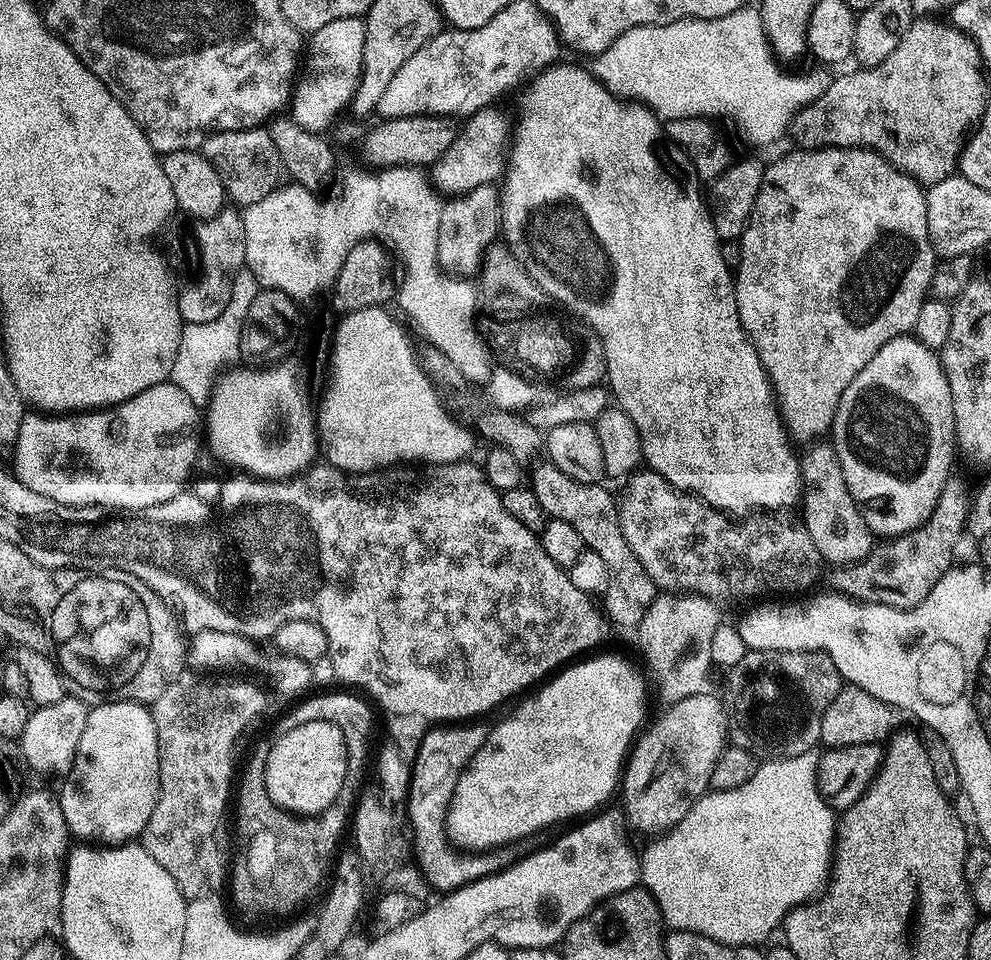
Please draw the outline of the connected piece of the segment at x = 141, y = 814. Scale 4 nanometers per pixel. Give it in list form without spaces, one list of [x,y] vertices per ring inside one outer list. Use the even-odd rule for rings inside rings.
[[[135,700],[100,702],[97,708],[93,707],[86,718],[86,730],[82,730],[72,767],[63,780],[58,799],[68,831],[75,839],[76,836],[80,839],[77,841],[91,842],[96,846],[115,846],[135,841],[143,833],[146,822],[150,822],[150,814],[154,814],[160,789],[158,734],[151,707]]]

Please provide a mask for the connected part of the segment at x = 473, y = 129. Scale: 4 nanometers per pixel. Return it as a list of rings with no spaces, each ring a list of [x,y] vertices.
[[[489,106],[480,112],[473,112],[471,116],[467,117],[465,124],[468,125],[457,131],[456,141],[430,168],[430,180],[437,193],[447,194],[449,197],[460,196],[483,184],[491,184],[502,172],[500,147],[503,144],[505,147],[506,136],[504,140],[504,120],[500,117],[496,106]]]

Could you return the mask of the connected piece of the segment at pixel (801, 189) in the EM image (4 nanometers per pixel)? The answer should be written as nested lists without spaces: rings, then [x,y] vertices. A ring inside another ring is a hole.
[[[813,148],[811,150],[792,150],[789,156],[784,156],[781,160],[774,161],[772,165],[769,163],[767,167],[765,167],[760,193],[754,202],[754,210],[750,214],[748,225],[744,227],[744,233],[738,237],[740,264],[734,269],[734,283],[736,285],[736,301],[738,302],[740,321],[746,330],[746,334],[752,339],[752,345],[756,347],[756,353],[762,362],[764,372],[772,384],[776,406],[780,409],[780,416],[784,420],[785,429],[793,441],[808,440],[807,442],[816,442],[821,438],[827,437],[832,427],[832,419],[835,418],[836,411],[838,410],[838,402],[842,398],[846,386],[850,386],[850,382],[854,382],[854,378],[858,378],[858,374],[864,369],[866,362],[870,362],[870,358],[874,358],[874,354],[878,354],[878,350],[882,350],[882,346],[886,346],[886,342],[890,342],[899,336],[909,335],[909,333],[915,329],[916,323],[918,322],[918,310],[922,310],[924,301],[929,299],[931,278],[935,273],[935,268],[938,263],[936,251],[930,242],[930,230],[928,229],[928,222],[926,220],[926,198],[924,197],[924,193],[925,189],[921,187],[921,185],[911,180],[905,172],[900,172],[889,160],[882,159],[877,152],[871,152],[869,148]]]

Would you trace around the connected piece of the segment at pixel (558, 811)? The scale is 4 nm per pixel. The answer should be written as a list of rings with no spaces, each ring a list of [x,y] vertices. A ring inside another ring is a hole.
[[[595,656],[581,659],[579,662],[569,663],[563,670],[557,671],[551,679],[541,683],[531,695],[524,698],[529,698],[529,700],[521,699],[519,701],[521,704],[496,729],[491,729],[488,732],[486,742],[476,751],[474,758],[468,763],[468,767],[459,776],[457,786],[453,790],[452,799],[447,801],[446,804],[446,831],[453,844],[464,850],[501,848],[503,844],[513,844],[515,840],[521,840],[524,836],[535,837],[536,832],[550,827],[551,824],[558,823],[559,820],[573,819],[572,821],[575,821],[577,818],[587,817],[589,814],[595,813],[601,806],[607,805],[604,803],[611,798],[612,791],[615,788],[617,791],[622,780],[622,769],[625,767],[626,757],[629,755],[630,749],[645,723],[644,703],[647,702],[648,696],[650,700],[650,692],[646,687],[646,680],[641,669],[639,667],[636,669],[626,657]]]

